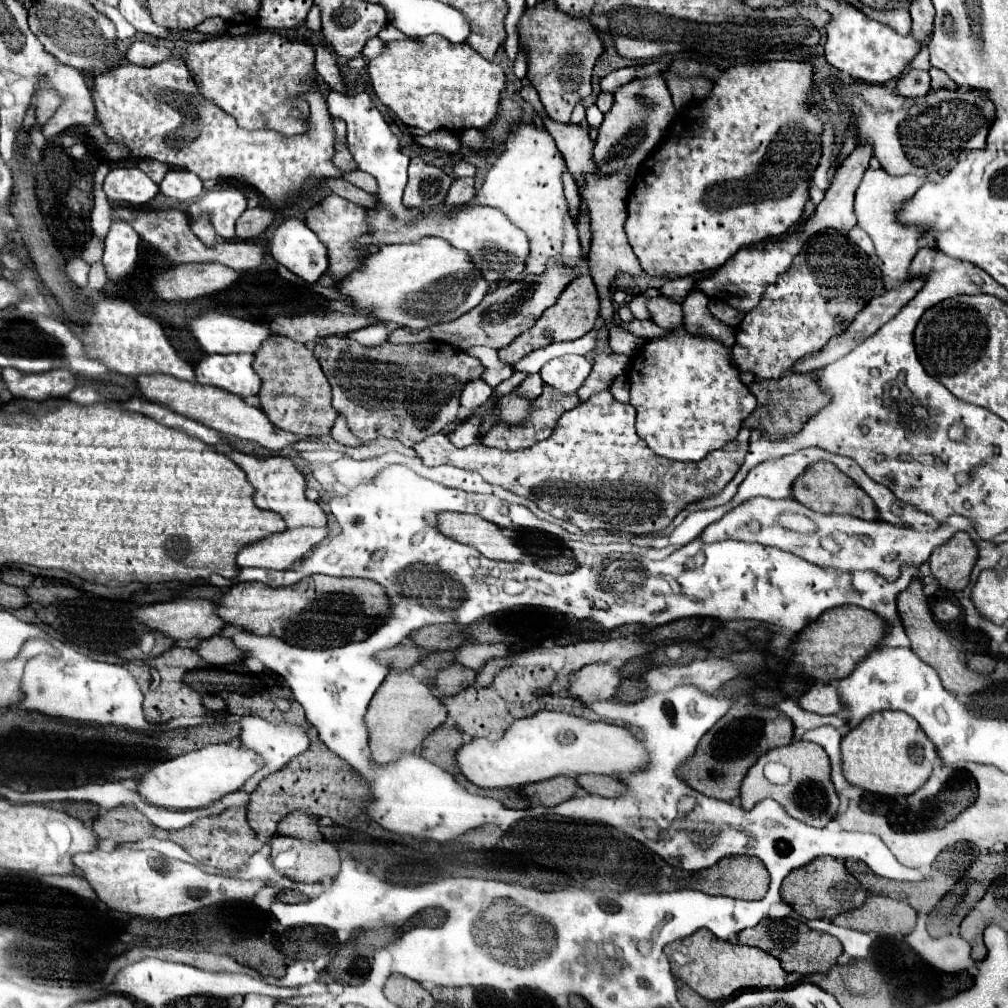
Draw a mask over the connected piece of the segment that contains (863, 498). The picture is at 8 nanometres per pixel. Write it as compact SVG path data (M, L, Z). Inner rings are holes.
M815 463L813 467L809 467L809 471L805 471L805 475L801 475L801 479L795 481L793 495L799 503L803 503L805 507L819 511L819 513L853 515L853 517L859 517L865 521L879 519L873 499L865 491L861 491L861 487L857 487L845 473L837 471L837 467L833 467L833 463Z

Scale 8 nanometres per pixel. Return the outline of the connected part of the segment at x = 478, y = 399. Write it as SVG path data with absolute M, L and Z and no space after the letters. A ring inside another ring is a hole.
M477 379L477 381L467 383L467 387L463 389L463 393L461 393L461 405L467 411L473 413L481 405L485 405L491 399L491 395L493 395L493 389L483 379Z

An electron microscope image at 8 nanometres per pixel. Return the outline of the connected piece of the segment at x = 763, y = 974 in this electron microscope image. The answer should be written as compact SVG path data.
M699 929L697 933L673 941L665 947L665 955L671 961L671 973L687 983L693 991L697 991L701 997L711 1001L721 1001L733 995L741 989L765 989L765 987L777 987L783 989L787 973L781 969L779 961L769 957L765 951L747 947L747 945L733 945L729 941L717 939L711 931Z

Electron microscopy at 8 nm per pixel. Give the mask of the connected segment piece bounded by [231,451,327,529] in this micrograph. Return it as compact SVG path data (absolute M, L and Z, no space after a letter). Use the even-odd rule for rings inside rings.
M237 451L231 453L231 459L247 473L247 481L255 489L253 499L259 509L269 509L269 511L279 513L285 519L289 529L303 527L303 525L311 525L311 527L325 527L327 525L327 515L319 507L319 503L313 503L305 497L307 481L303 477L303 473L293 465L291 459L285 459L285 457L253 459L251 455L237 453Z

